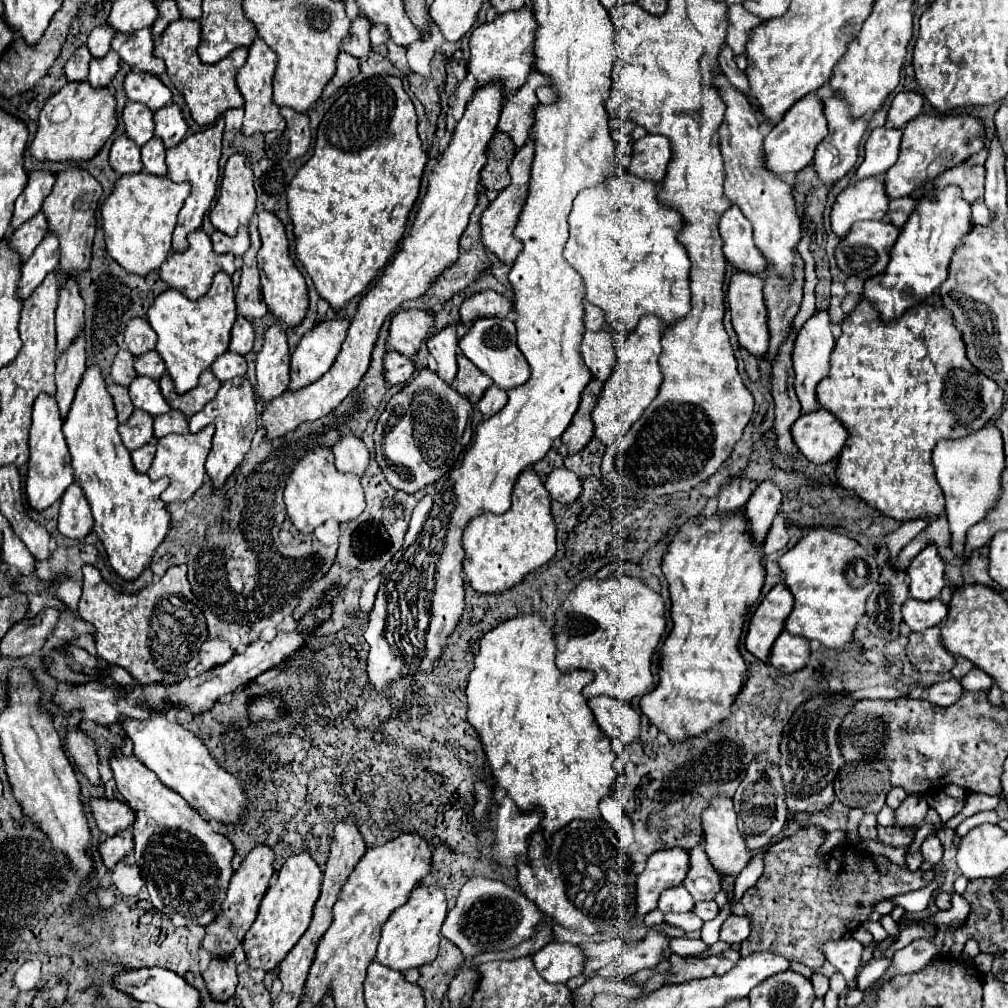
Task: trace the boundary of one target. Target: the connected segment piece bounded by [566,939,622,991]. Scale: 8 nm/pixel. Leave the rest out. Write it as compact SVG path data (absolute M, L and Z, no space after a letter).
M611 939L600 943L581 943L579 945L585 954L584 972L577 977L571 978L566 984L571 991L582 986L596 975L597 970L609 964L622 951L622 943L618 939Z

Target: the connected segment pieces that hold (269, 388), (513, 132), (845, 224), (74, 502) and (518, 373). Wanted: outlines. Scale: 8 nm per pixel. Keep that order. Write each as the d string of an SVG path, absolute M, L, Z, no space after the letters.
M283 321L271 325L265 333L263 349L257 355L257 395L271 401L287 391L289 385L289 343Z
M531 71L527 83L517 91L511 91L505 99L505 107L497 127L499 131L505 131L513 137L517 149L529 139L535 121L535 107L539 105L535 91L545 85L549 85L549 77L545 77L545 73L541 71Z
M877 177L851 183L843 189L831 209L831 229L839 239L845 239L853 223L865 219L883 219L887 215L885 185Z
M73 483L61 497L59 533L71 539L83 539L93 529L93 517L83 489Z
M499 317L477 319L477 323L473 323L469 333L459 341L459 347L461 347L463 355L469 361L473 361L473 365L477 369L481 369L485 375L489 375L495 381L495 385L501 387L503 391L515 389L515 387L527 383L527 379L531 377L529 363L525 361L523 353L517 347L517 327L509 319L499 319Z

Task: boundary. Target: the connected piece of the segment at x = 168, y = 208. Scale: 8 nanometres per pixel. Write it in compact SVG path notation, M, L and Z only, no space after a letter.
M133 173L119 177L113 193L101 207L107 251L121 267L137 275L159 269L171 253L171 235L185 199L191 195L189 183L175 183L169 177Z

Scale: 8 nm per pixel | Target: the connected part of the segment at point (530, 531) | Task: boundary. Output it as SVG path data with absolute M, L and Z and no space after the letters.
M525 469L513 491L513 505L503 515L485 513L475 517L463 535L463 571L479 593L501 593L521 583L533 569L557 553L557 523L551 513L551 497L533 469Z

